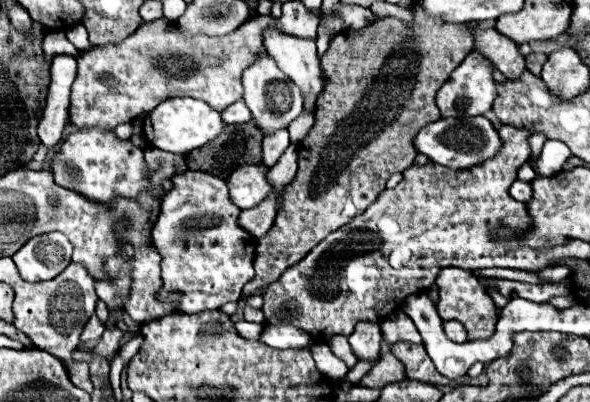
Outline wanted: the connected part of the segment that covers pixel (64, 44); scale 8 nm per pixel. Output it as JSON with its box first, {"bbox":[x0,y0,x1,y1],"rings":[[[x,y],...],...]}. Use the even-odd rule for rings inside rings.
{"bbox":[43,31,79,66],"rings":[[[48,31],[43,39],[43,52],[45,56],[45,61],[49,66],[51,66],[51,60],[53,56],[66,54],[71,56],[79,55],[79,50],[77,50],[71,42],[66,38],[64,31]]]}

